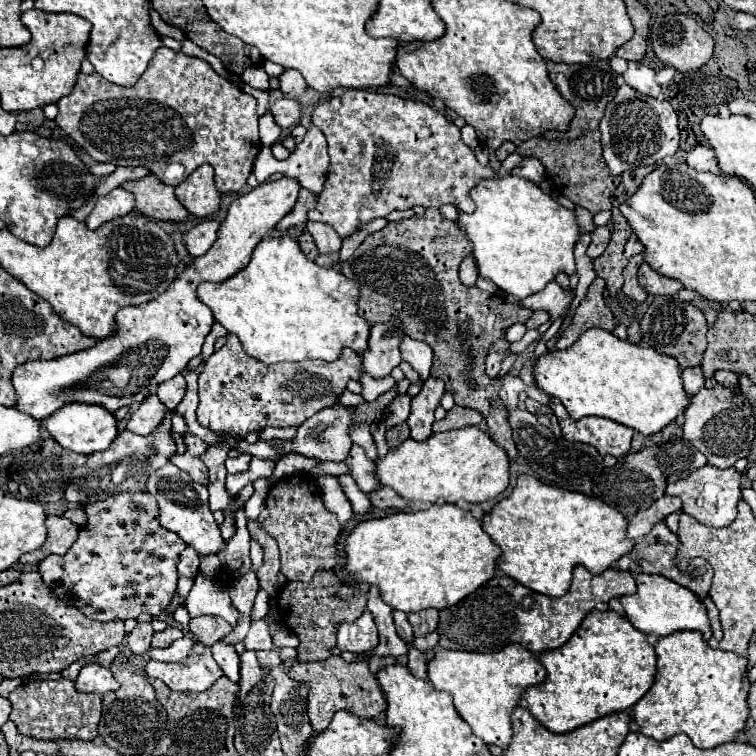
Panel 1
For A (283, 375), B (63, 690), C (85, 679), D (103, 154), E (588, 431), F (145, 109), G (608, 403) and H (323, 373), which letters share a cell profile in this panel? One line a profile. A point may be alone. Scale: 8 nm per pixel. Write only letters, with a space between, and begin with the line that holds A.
A H
B
C
D F
E
G

